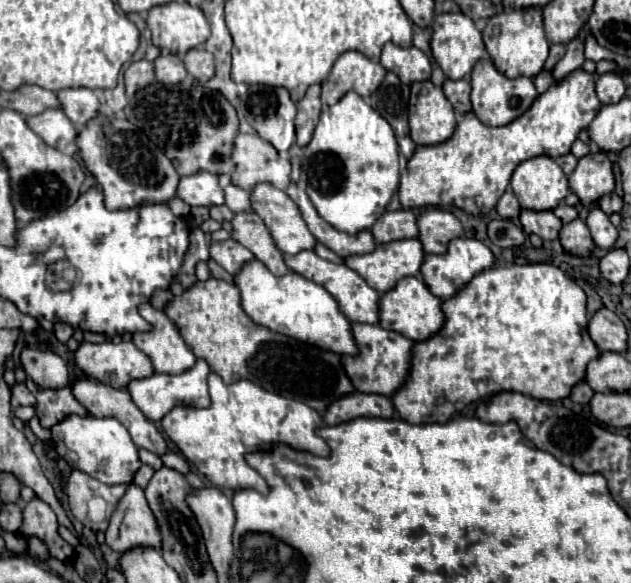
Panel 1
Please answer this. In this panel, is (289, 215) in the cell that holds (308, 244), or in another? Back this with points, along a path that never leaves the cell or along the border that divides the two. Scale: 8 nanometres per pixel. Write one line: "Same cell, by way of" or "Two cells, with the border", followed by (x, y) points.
Same cell, by way of (298, 230)

